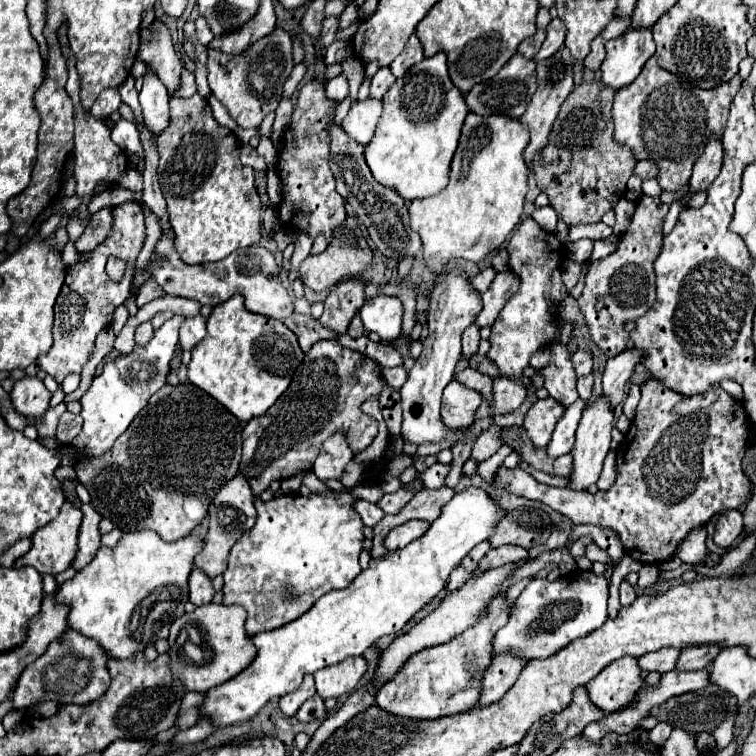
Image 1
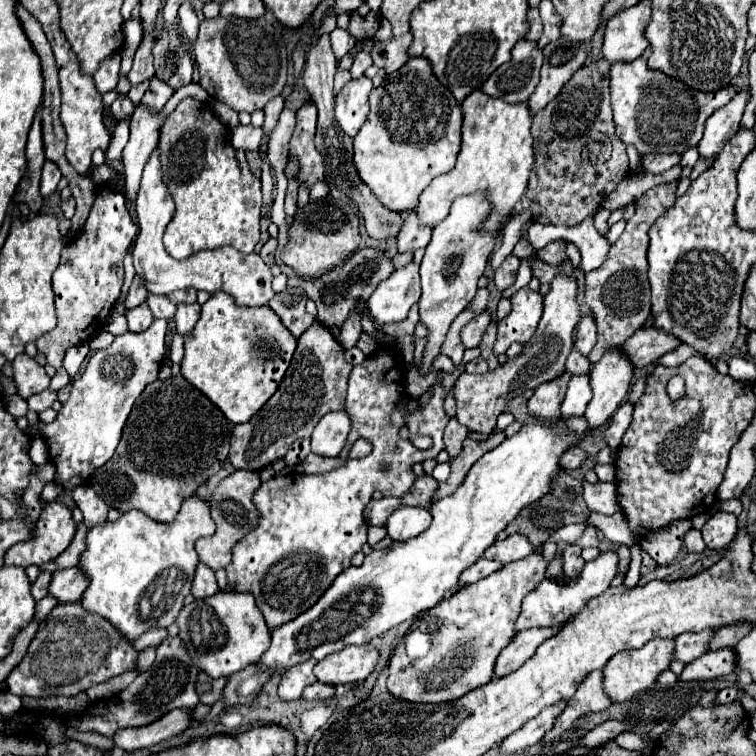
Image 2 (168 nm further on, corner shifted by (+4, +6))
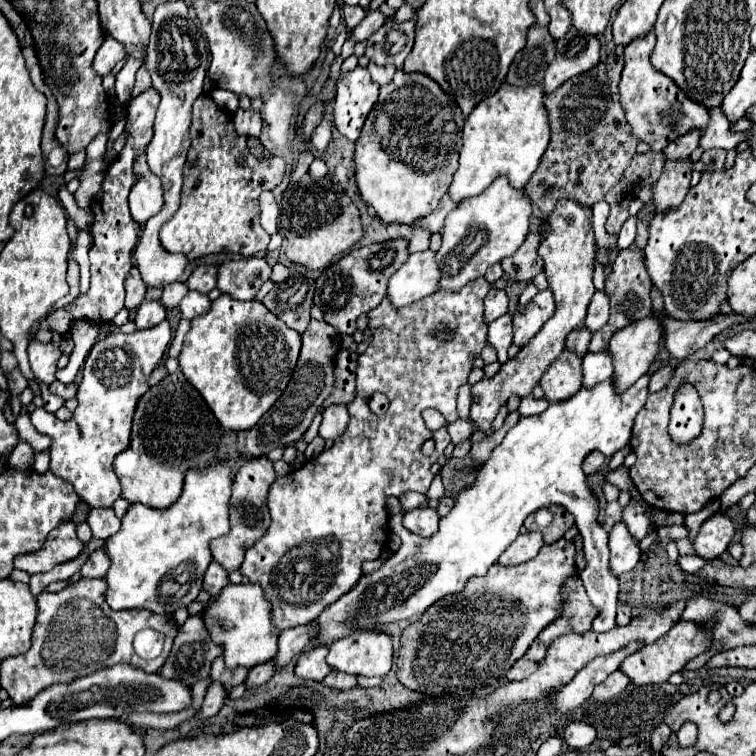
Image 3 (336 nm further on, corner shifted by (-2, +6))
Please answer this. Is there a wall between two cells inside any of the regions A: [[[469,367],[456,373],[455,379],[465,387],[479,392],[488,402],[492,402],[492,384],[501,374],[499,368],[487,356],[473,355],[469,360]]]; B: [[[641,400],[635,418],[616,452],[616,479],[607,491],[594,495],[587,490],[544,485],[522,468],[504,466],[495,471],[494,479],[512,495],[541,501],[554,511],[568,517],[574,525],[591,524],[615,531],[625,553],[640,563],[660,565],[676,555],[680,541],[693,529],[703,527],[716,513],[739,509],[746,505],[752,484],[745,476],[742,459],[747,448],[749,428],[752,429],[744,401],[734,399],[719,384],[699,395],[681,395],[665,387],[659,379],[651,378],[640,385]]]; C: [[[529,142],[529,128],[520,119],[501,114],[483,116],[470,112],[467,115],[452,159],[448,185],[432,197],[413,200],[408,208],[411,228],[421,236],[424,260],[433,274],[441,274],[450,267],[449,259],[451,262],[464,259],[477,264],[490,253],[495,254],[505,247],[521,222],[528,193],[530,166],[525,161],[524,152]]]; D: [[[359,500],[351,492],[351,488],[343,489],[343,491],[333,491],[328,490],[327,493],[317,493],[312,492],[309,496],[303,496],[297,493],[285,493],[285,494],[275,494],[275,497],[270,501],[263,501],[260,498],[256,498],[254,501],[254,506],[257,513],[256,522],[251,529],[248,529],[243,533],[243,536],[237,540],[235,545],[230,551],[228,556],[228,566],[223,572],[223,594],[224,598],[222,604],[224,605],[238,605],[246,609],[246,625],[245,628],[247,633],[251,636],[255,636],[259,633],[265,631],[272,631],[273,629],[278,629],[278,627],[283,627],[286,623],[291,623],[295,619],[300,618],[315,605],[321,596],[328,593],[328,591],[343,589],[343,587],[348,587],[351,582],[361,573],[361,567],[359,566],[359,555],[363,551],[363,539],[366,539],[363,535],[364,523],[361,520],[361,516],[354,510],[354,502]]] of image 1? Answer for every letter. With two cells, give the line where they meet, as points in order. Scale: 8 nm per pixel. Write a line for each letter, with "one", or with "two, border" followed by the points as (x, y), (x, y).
A: two, border (469, 367), (488, 374), (493, 379)
B: one
C: one
D: one

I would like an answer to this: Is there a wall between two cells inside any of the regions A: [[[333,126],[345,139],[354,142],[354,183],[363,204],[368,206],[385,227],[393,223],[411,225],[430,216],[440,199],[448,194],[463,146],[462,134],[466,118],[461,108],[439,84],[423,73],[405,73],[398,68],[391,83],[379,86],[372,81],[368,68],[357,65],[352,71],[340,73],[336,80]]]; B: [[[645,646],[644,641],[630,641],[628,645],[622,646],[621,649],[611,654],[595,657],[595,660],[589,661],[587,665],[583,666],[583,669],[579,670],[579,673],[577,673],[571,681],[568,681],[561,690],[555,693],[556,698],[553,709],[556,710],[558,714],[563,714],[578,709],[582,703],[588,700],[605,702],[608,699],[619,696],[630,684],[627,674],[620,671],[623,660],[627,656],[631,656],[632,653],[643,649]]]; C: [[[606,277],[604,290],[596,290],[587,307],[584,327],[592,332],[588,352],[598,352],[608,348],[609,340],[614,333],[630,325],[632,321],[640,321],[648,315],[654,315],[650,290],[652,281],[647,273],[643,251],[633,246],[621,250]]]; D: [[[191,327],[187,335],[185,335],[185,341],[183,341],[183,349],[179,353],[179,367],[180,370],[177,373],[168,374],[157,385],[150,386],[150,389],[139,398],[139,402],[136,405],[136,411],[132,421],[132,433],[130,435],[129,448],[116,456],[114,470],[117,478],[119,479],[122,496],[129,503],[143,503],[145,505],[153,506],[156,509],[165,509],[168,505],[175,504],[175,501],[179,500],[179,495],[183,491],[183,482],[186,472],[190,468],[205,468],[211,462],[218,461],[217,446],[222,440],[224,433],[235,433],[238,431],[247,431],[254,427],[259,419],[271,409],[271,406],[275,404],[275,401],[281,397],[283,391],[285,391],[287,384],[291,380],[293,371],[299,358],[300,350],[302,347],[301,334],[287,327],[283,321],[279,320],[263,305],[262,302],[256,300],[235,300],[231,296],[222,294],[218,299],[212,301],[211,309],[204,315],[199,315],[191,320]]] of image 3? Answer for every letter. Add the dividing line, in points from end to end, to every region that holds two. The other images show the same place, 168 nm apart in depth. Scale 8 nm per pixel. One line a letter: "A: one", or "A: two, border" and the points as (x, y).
A: two, border (380, 86), (378, 96), (368, 112), (358, 137), (353, 141)
B: two, border (619, 670), (614, 670), (599, 682), (593, 688), (590, 699)
C: two, border (604, 290), (609, 301), (608, 318), (593, 333)
D: two, border (180, 369), (184, 378), (201, 395), (214, 418), (225, 431)

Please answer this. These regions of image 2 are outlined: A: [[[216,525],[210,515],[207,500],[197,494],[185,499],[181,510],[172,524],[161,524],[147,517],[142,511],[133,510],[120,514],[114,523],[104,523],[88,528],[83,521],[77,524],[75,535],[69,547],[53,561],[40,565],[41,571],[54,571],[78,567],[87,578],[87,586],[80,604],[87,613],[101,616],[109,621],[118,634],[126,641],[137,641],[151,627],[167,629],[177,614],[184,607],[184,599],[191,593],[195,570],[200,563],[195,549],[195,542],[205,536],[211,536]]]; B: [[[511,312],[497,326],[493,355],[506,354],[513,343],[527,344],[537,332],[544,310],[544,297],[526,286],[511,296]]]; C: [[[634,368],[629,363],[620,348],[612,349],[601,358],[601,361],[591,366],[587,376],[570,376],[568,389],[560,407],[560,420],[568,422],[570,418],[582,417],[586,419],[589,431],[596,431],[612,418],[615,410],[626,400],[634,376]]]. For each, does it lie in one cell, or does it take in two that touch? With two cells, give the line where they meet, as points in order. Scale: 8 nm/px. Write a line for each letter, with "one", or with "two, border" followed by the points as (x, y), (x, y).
A: two, border (88, 528), (84, 537), (84, 548), (77, 557), (78, 566)
B: one
C: two, border (588, 374), (591, 398), (586, 404), (584, 415)

